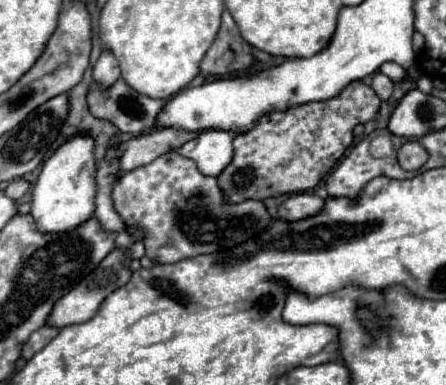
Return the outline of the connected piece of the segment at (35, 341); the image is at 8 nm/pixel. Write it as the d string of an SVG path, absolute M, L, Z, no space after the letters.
M43 325L39 331L35 331L29 341L23 345L23 357L31 359L37 351L41 351L51 339L55 339L55 335L59 335L59 327L51 327L51 325Z

